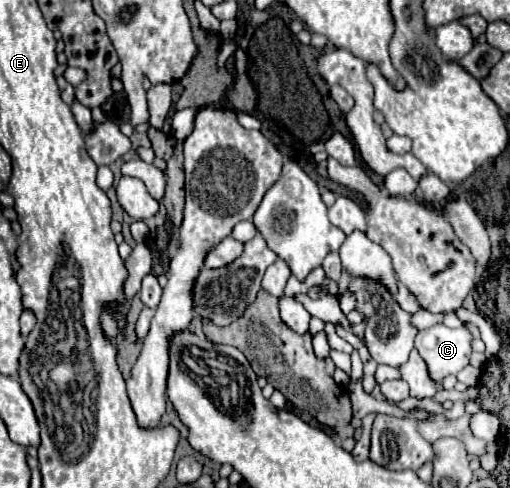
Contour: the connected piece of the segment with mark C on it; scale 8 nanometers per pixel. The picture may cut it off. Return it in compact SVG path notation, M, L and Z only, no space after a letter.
M437 323L417 333L415 347L427 363L431 379L441 383L447 375L457 375L469 363L471 339L473 333L469 327L451 329Z

